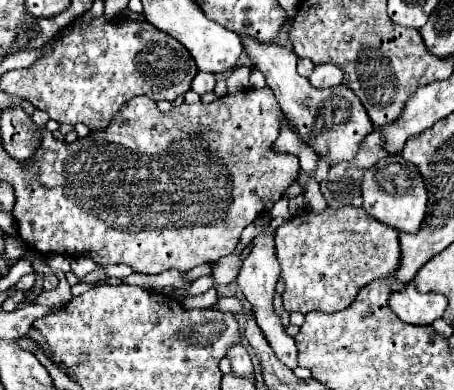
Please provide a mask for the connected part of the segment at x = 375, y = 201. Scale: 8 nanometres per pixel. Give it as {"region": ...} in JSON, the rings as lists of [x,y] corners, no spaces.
{"region":[[[388,154],[378,160],[376,166],[368,168],[362,176],[362,208],[376,220],[400,230],[400,232],[418,232],[420,224],[426,218],[428,208],[428,190],[424,178],[412,162],[406,162],[400,154]]]}

